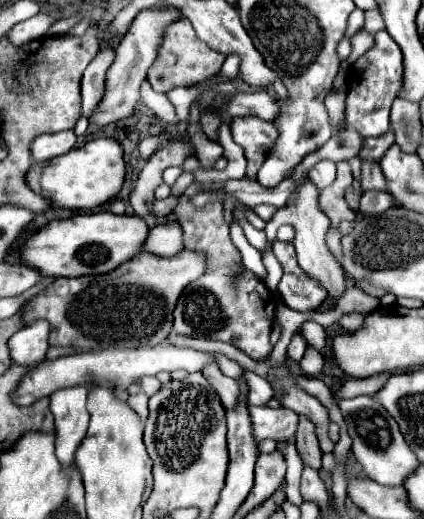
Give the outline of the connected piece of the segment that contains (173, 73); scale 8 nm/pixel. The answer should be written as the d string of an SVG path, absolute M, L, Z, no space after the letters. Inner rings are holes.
M183 17L167 27L163 45L159 49L155 63L151 65L151 69L147 73L147 79L149 79L151 87L159 93L167 93L175 87L193 87L197 83L203 83L203 81L215 77L221 71L223 61L225 61L225 53L219 53L219 51L211 49L205 41L201 41L195 35L195 29L189 23L189 19Z

